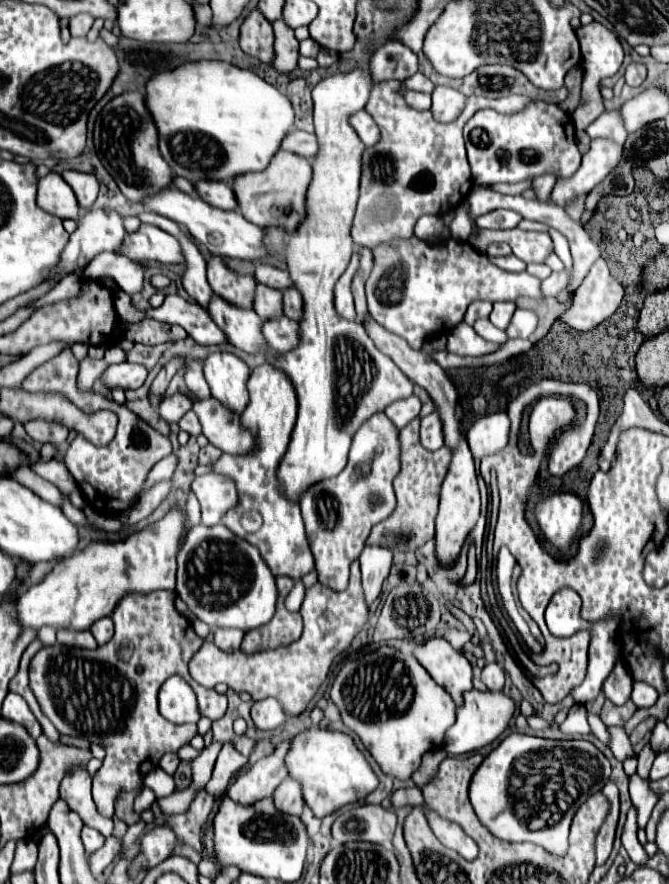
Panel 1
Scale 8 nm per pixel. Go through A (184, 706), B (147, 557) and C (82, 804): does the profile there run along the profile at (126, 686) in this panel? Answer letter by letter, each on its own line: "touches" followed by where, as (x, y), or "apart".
A: touches (192, 690)
B: touches (141, 592)
C: touches (95, 803)

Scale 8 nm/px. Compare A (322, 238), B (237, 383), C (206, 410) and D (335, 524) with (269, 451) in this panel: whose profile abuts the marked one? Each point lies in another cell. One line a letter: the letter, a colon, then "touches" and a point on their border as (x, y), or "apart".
A: touches (292, 429)
B: touches (248, 393)
C: touches (251, 436)
D: touches (306, 535)

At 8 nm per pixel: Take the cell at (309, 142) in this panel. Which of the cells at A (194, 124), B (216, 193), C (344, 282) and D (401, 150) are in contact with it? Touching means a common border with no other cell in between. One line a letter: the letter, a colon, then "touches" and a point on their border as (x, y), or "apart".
A: touches (284, 138)
B: apart
C: apart
D: apart

